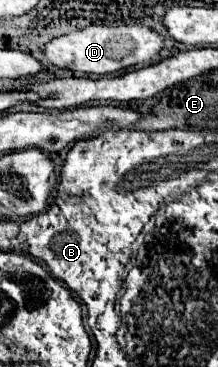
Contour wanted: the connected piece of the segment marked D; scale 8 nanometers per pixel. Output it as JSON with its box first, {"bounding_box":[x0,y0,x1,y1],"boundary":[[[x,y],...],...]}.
{"bounding_box":[44,25,164,75],"boundary":[[[90,25],[86,29],[72,31],[68,35],[50,41],[44,47],[44,53],[48,61],[54,63],[56,67],[64,67],[80,73],[106,75],[106,73],[118,73],[124,69],[140,67],[152,61],[162,47],[164,47],[164,37],[146,25],[122,25],[122,27]]]}

